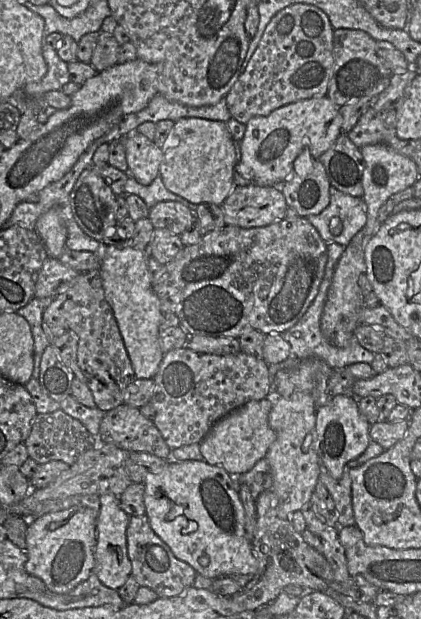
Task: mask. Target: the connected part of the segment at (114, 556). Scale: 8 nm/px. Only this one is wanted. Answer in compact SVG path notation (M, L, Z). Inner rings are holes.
M114 494L100 496L93 573L97 575L103 585L114 590L118 590L132 575L132 563L128 556L126 535L129 518L121 508L118 496Z

